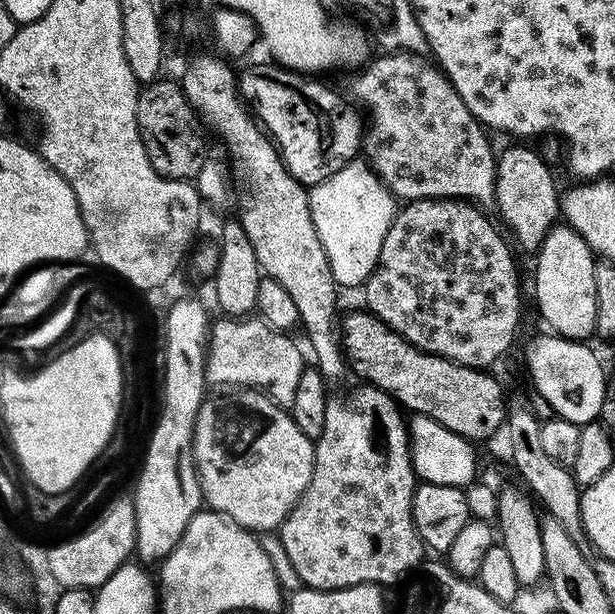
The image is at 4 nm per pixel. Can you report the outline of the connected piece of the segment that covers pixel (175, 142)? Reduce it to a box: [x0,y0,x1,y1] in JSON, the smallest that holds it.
[137,77,208,181]

